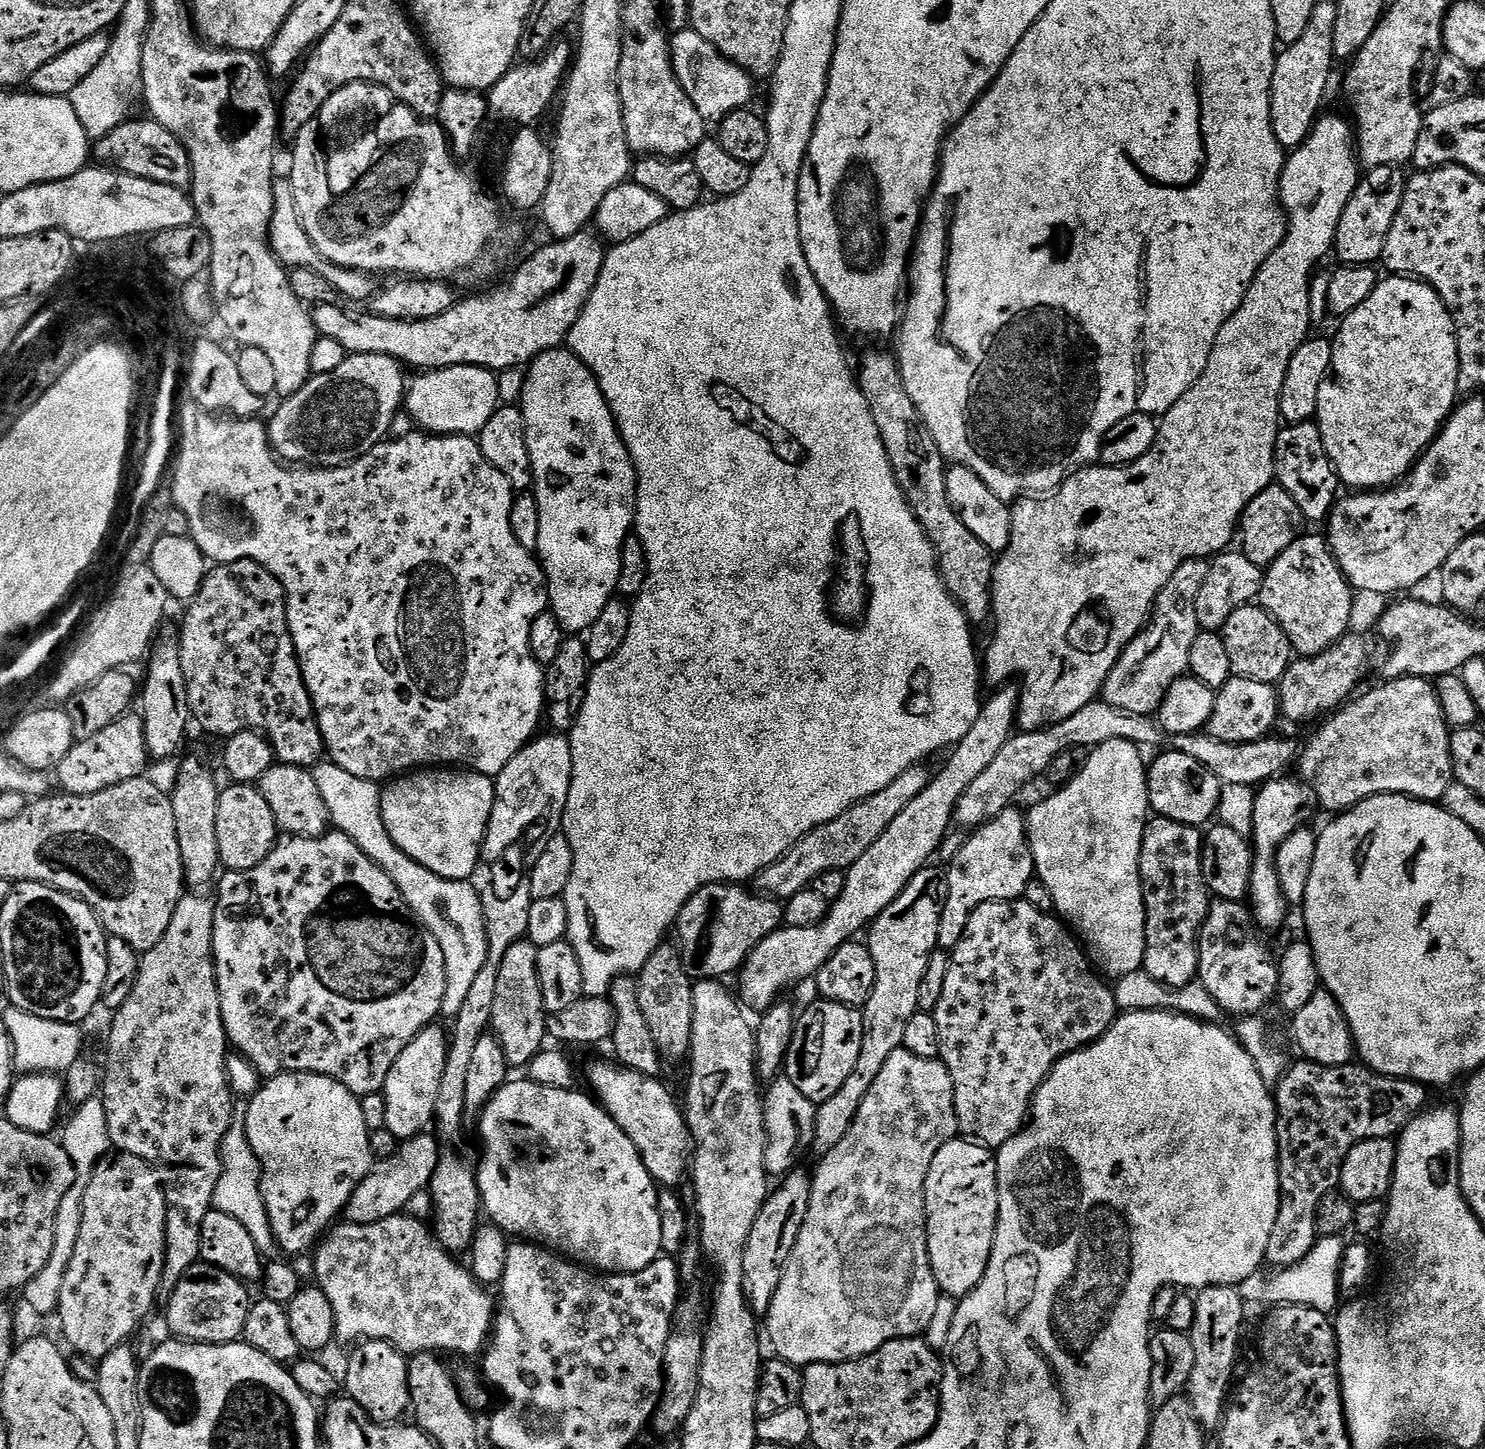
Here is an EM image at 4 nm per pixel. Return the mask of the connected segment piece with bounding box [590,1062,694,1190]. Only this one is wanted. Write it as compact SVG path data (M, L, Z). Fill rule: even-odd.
M611 1063L596 1064L592 1068L590 1078L596 1087L595 1095L599 1103L622 1126L622 1130L626 1130L657 1185L668 1190L675 1189L675 1184L684 1175L689 1175L694 1160L694 1139L688 1128L687 1115L682 1111L681 1105L680 1108L676 1105L676 1100L672 1097L671 1090L663 1084L663 1079L644 1076L619 1063Z

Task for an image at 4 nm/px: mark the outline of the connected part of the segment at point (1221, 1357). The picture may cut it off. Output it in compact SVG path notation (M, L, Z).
M1236 1286L1206 1288L1195 1297L1196 1324L1190 1335L1196 1350L1196 1369L1192 1381L1188 1383L1186 1395L1192 1402L1198 1422L1206 1430L1219 1429L1229 1407L1228 1391L1236 1376L1236 1363L1240 1360L1240 1335L1244 1332L1244 1300L1240 1297L1240 1291Z

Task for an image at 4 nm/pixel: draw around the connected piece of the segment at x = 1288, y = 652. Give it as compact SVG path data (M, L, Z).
M1251 604L1239 608L1225 622L1222 635L1226 642L1226 651L1230 653L1233 676L1276 684L1292 665L1294 653L1290 638L1286 638L1282 626L1278 626L1276 619L1263 606Z

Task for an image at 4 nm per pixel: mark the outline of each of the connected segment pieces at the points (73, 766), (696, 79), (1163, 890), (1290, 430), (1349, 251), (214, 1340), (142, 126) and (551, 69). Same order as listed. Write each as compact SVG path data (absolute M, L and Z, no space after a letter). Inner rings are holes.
M136 714L119 720L106 730L81 739L73 747L71 754L60 764L58 775L60 784L69 796L93 796L110 790L127 780L135 780L141 775L140 767L146 760L146 743L141 717Z
M684 26L677 36L670 40L672 46L672 65L682 90L694 102L694 110L702 114L706 122L719 122L734 114L739 108L749 107L753 102L757 81L742 66L730 62L702 34L698 34L691 26Z
M1157 815L1144 828L1140 881L1146 910L1143 971L1167 988L1185 988L1200 974L1200 935L1212 906L1203 874L1204 836L1199 827Z
M1309 422L1281 427L1276 439L1275 479L1286 490L1286 494L1290 494L1294 502L1298 502L1298 510L1302 510L1305 521L1328 520L1338 503L1342 485L1336 475L1336 468L1326 454L1319 424Z
M1374 168L1367 173L1366 178L1361 179L1338 226L1334 256L1340 259L1341 265L1372 266L1383 257L1390 226L1394 226L1394 218L1402 206L1404 197L1406 176L1400 172L1403 171Z
M209 1271L209 1276L186 1280L172 1298L168 1324L173 1337L193 1344L235 1344L243 1337L254 1296L248 1293L249 1285L229 1272Z
M129 118L119 124L116 129L99 141L100 156L109 160L109 165L115 166L119 171L130 174L134 178L146 178L150 182L162 182L166 186L191 189L192 163L188 157L186 146L166 130L156 120L143 118L136 120Z
M556 46L541 56L544 57L534 61L533 64L522 65L523 63L521 63L519 66L513 66L507 75L490 90L491 111L495 115L497 112L506 123L516 124L515 126L535 125L537 123L535 120L542 119L547 114L548 107L555 100L557 103L566 84L566 73L569 71L570 61L574 56L573 49L571 52L568 48ZM568 59L570 59L569 64ZM564 71L566 71L565 76Z

